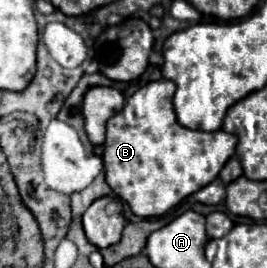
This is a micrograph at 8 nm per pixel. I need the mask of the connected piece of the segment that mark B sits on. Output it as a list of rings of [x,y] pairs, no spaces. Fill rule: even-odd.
[[[151,81],[131,95],[127,105],[107,123],[103,153],[107,185],[127,201],[131,211],[139,217],[159,217],[167,213],[185,197],[209,185],[235,155],[235,135],[223,129],[207,133],[179,125],[171,105],[173,93],[173,81]]]

